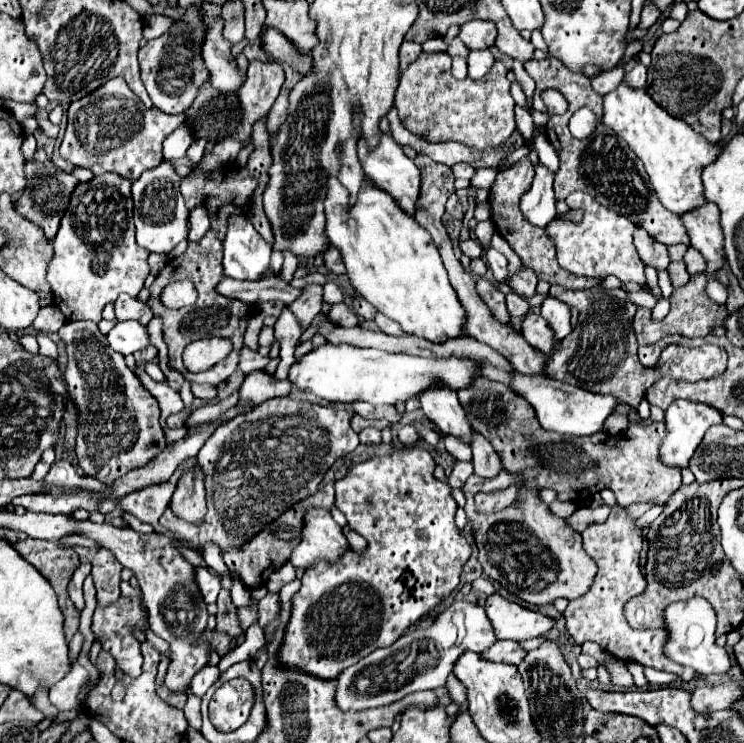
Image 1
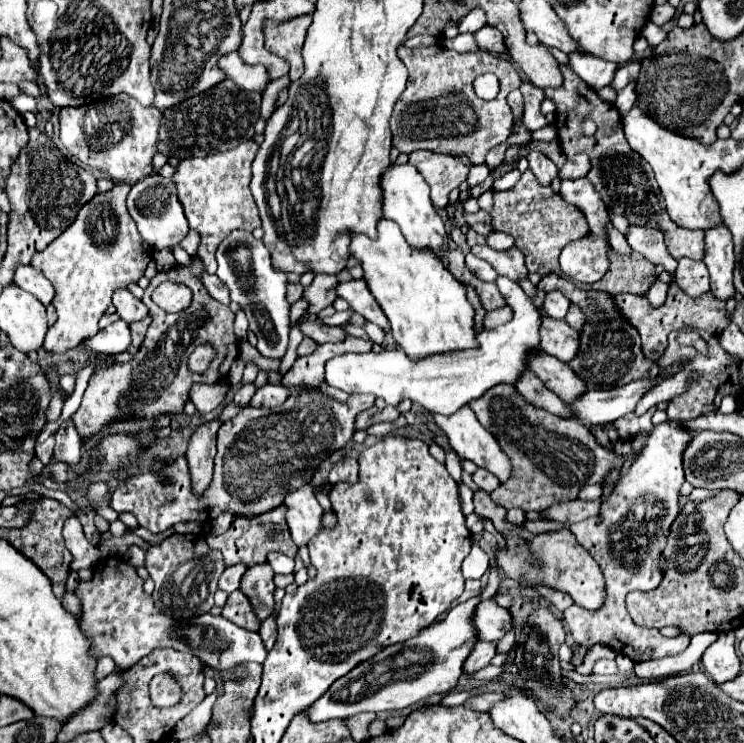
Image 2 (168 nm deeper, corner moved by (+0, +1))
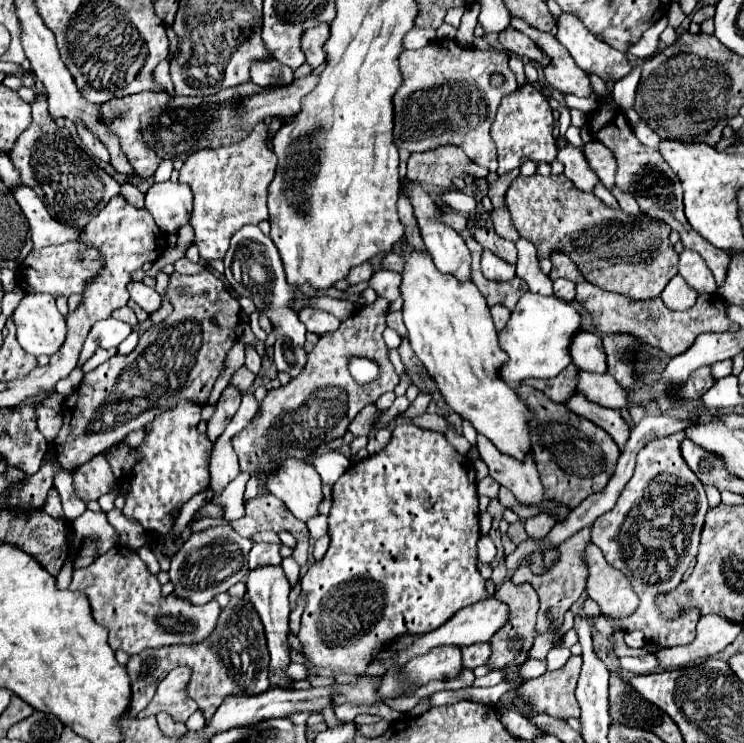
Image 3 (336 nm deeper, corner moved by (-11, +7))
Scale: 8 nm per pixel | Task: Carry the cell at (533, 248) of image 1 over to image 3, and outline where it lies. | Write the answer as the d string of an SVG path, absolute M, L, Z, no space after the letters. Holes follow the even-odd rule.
M520 175L516 181L512 181L506 193L506 207L512 215L512 223L518 229L518 233L530 243L534 243L538 251L538 259L550 257L554 249L564 251L568 257L574 255L574 263L582 271L584 279L588 279L590 283L596 283L606 291L622 293L632 299L660 297L662 289L678 273L678 253L670 243L672 229L664 221L636 219L634 215L622 209L606 207L596 195L584 193L578 187L574 187L574 183L566 175L550 175L550 177Z

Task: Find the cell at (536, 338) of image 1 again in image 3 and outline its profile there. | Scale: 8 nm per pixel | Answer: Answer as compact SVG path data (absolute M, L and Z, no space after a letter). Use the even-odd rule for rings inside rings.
M580 331L572 339L572 363L588 373L606 373L606 355L602 339L592 331Z

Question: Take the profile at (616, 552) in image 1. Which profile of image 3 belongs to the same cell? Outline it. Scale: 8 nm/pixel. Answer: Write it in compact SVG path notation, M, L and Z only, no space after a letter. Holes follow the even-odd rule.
M672 433L648 441L638 453L634 477L624 487L616 507L600 515L592 525L592 543L602 549L612 567L630 579L640 597L640 605L630 617L590 619L604 637L612 635L614 627L620 627L622 631L640 629L648 643L660 647L684 645L696 637L696 623L700 621L700 611L696 611L696 607L680 611L674 619L662 617L660 607L656 607L656 595L668 593L680 585L686 569L696 561L704 515L710 509L704 485L680 457L680 441L684 437L684 433Z

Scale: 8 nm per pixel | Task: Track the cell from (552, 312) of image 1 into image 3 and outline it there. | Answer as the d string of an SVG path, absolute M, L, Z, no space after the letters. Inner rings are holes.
M556 279L554 281L554 295L564 299L564 301L574 301L574 295L576 295L576 285L568 279Z

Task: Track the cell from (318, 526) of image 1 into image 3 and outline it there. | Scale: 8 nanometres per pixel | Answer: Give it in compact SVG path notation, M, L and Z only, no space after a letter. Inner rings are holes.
M282 459L272 477L268 477L266 487L272 495L282 499L300 521L308 521L318 513L318 505L322 501L322 481L308 461Z

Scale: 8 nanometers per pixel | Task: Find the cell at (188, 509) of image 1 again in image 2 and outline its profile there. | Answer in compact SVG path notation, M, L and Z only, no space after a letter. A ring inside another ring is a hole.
M217 419L203 423L191 437L185 459L191 475L191 489L195 493L203 493L213 477L213 457L215 457L215 435L221 423Z

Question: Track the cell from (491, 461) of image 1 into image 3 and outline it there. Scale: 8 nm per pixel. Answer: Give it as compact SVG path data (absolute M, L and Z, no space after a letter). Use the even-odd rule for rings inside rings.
M484 477L478 481L478 495L484 495L488 499L496 499L498 489L500 489L500 485L492 477Z

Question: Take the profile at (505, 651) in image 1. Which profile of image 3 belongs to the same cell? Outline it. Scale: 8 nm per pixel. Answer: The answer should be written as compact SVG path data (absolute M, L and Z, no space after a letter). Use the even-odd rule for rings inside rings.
M474 643L468 647L462 647L462 651L464 651L464 667L468 667L468 669L484 665L490 657L490 645L488 643Z

